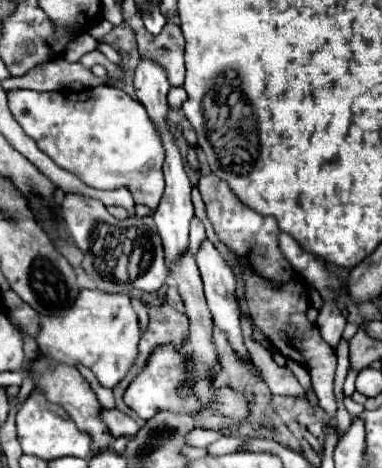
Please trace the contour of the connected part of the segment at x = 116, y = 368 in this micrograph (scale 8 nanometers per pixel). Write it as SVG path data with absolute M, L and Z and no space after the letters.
M81 289L65 315L39 315L39 333L35 339L39 351L53 363L83 363L97 375L103 387L115 387L137 357L139 337L137 313L133 311L129 297Z

